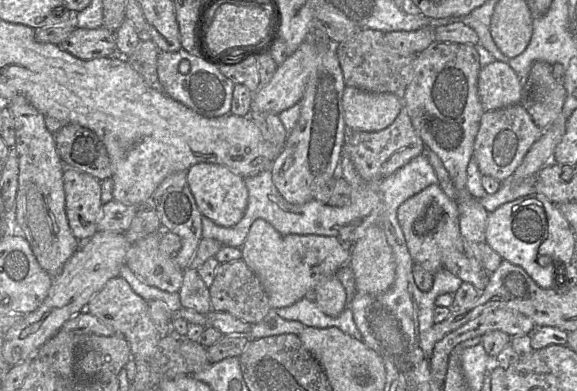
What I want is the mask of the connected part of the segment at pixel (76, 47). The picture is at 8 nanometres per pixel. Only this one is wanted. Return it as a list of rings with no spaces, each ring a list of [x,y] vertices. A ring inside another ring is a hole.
[[[104,26],[96,29],[76,28],[59,46],[82,60],[117,56],[116,32]]]

